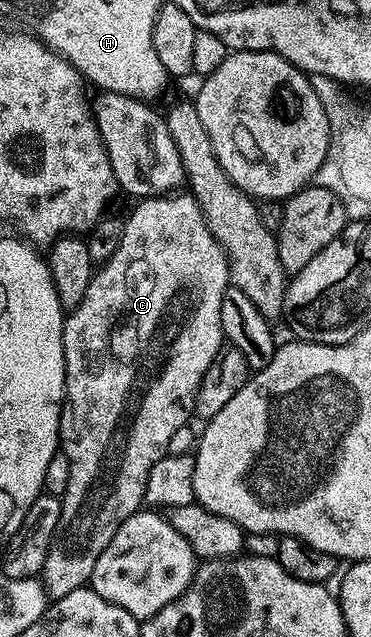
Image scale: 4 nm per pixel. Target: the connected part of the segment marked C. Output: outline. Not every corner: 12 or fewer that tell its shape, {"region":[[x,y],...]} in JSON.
{"region":[[144,197],[64,320],[70,485],[44,568],[91,580],[226,343],[228,258]]}

